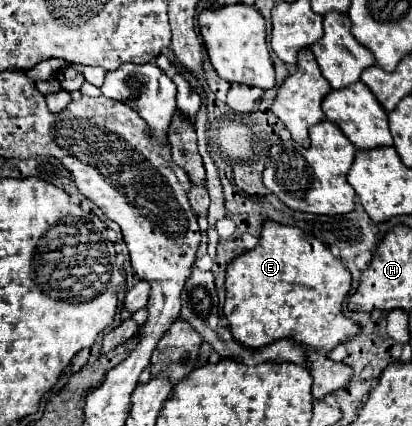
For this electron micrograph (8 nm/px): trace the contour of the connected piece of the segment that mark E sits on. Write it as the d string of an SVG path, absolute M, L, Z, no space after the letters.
M267 221L263 225L259 245L235 257L227 265L227 281L225 281L227 299L223 313L229 321L233 337L249 349L259 349L277 339L293 337L303 345L331 351L337 345L345 343L349 337L361 333L361 327L353 319L349 319L341 309L343 299L349 293L349 285L351 285L349 269L341 263L341 259L333 257L327 245L323 245L319 239L297 227L287 227L275 221Z

